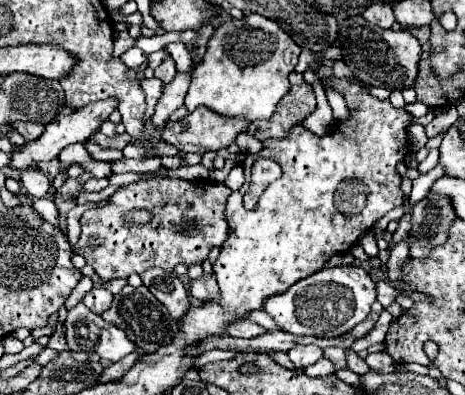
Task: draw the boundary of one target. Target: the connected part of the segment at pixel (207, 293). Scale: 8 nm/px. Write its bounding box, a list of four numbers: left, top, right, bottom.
[190,276,218,300]

